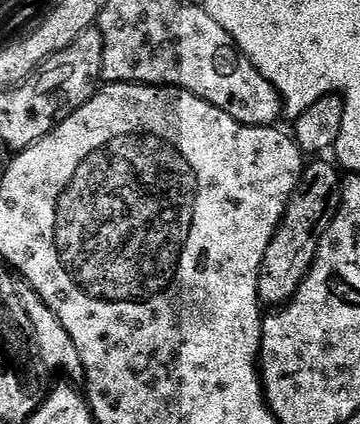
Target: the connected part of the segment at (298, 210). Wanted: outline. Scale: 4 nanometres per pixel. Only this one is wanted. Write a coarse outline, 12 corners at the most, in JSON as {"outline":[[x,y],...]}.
{"outline":[[333,161],[305,167],[258,269],[281,308],[314,263],[342,203]]}

